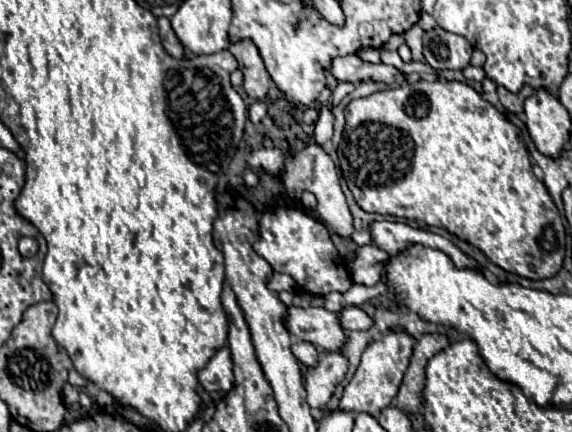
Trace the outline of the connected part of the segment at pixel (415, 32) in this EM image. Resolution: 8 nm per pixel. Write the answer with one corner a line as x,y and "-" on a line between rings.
412,25
404,35
408,35
408,47
412,51
412,61
422,61
422,35
424,31
418,25

